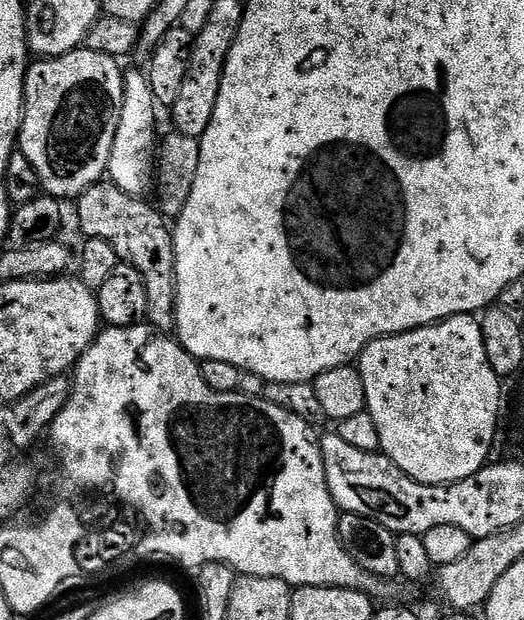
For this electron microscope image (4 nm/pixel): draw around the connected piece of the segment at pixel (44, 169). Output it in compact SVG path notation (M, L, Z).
M78 49L65 55L42 58L26 70L25 110L21 117L19 149L27 161L35 165L35 173L39 173L46 196L58 201L73 201L88 187L93 187L106 178L111 145L115 145L115 133L119 129L125 96L123 67L117 62L112 55Z

